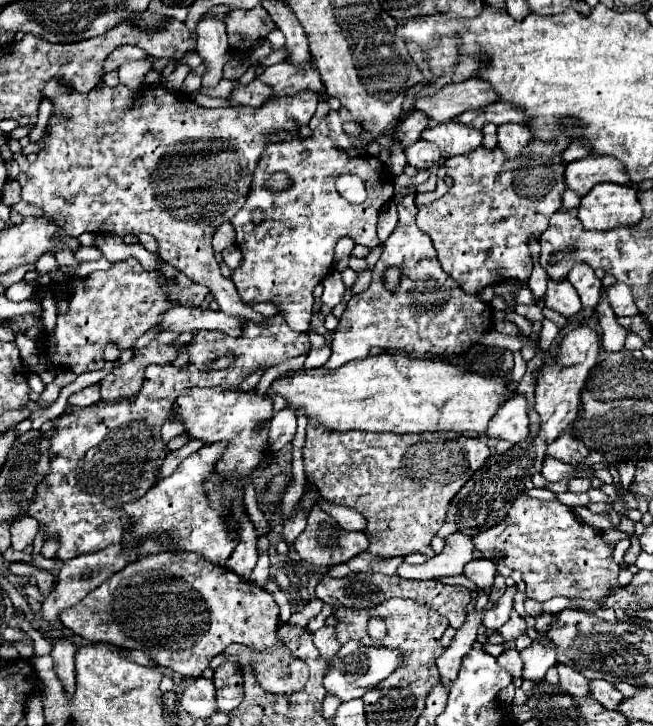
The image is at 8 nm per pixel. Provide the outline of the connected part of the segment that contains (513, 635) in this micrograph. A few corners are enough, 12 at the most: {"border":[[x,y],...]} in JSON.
{"border":[[511,613],[511,619],[499,629],[505,643],[525,633],[525,619]]}

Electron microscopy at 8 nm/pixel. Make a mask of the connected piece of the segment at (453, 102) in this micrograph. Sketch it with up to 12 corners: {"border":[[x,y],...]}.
{"border":[[485,81],[449,83],[417,97],[415,107],[433,123],[479,109],[497,95]]}

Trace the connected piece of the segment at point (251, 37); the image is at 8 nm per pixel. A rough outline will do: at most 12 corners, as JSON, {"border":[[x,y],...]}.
{"border":[[263,5],[229,9],[229,45],[247,51],[275,27]]}

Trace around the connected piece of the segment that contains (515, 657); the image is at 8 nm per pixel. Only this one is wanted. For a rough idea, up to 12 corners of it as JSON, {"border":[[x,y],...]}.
{"border":[[507,647],[497,657],[503,669],[513,677],[521,677],[519,651]]}

